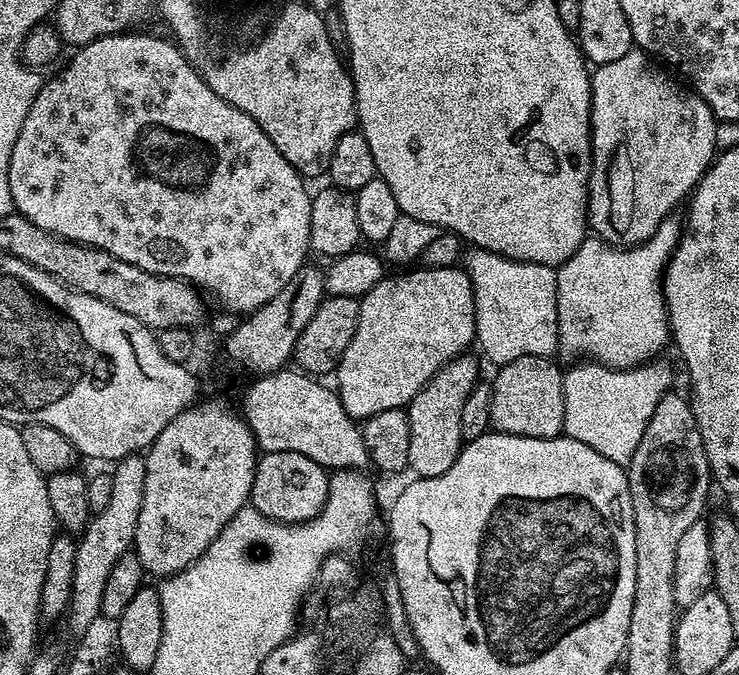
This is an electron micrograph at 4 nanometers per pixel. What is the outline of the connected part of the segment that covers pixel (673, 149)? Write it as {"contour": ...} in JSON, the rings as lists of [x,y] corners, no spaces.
{"contour":[[[633,48],[617,61],[597,65],[591,73],[592,166],[591,174],[588,177],[588,220],[593,233],[613,247],[632,247],[652,237],[654,230],[673,213],[671,211],[679,204],[680,200],[682,199],[682,202],[699,184],[709,165],[715,159],[718,150],[716,142],[718,121],[713,112],[699,95],[683,83],[678,84],[668,76],[670,74],[665,69],[662,71],[658,67],[660,66],[647,53]]]}

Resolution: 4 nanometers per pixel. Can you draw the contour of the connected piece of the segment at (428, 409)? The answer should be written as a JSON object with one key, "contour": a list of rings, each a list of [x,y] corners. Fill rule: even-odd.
{"contour":[[[472,354],[455,356],[442,370],[418,390],[418,394],[406,405],[410,422],[410,458],[408,468],[416,471],[417,477],[446,474],[458,458],[465,443],[462,434],[462,406],[470,398],[470,390],[481,379],[480,368]]]}

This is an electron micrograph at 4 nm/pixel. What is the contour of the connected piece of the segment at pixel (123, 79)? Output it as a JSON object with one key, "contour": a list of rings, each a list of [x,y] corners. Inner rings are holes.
{"contour":[[[125,30],[115,36],[103,36],[89,44],[81,44],[68,60],[68,65],[57,76],[43,81],[38,90],[38,98],[34,98],[34,106],[30,106],[30,114],[26,114],[26,122],[22,122],[22,130],[18,130],[18,142],[14,142],[14,150],[10,154],[10,194],[13,209],[24,216],[34,226],[42,226],[55,236],[64,240],[73,240],[75,244],[85,244],[98,250],[106,250],[114,254],[114,258],[122,258],[122,262],[130,262],[142,270],[155,276],[169,276],[195,284],[209,297],[213,296],[228,312],[251,314],[260,308],[298,270],[303,268],[310,252],[310,206],[312,196],[306,185],[305,177],[296,171],[286,158],[266,138],[262,126],[254,122],[242,110],[230,106],[230,102],[222,102],[214,90],[197,74],[194,66],[171,39],[163,40],[160,36],[147,36],[140,30]]]}

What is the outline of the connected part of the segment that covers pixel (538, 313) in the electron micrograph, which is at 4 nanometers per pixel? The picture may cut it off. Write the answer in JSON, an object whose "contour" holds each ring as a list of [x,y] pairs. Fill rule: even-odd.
{"contour":[[[471,249],[465,255],[464,269],[467,276],[470,278],[471,289],[474,290],[474,304],[475,304],[475,326],[477,345],[481,346],[485,356],[494,363],[494,366],[501,364],[509,364],[516,361],[518,358],[526,356],[547,356],[551,357],[557,353],[559,349],[559,340],[557,338],[557,276],[553,268],[547,267],[540,263],[522,263],[520,261],[506,259],[504,256],[488,252],[484,249]]]}

